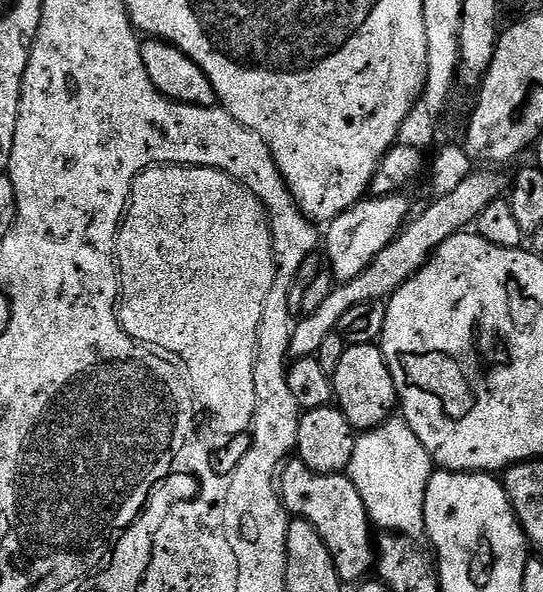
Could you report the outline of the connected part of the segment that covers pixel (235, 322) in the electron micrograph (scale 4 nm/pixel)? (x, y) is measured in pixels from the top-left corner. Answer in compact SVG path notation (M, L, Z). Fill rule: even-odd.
M153 165L149 169L144 169L131 184L131 198L127 200L127 211L119 227L119 238L115 241L115 263L119 282L117 312L123 330L142 345L149 345L155 351L162 351L176 362L191 365L191 377L195 377L195 389L199 389L199 397L203 397L203 401L211 405L210 413L215 413L215 421L219 421L219 429L227 429L227 433L232 433L235 438L246 434L255 420L257 395L261 391L257 384L257 354L261 349L265 299L269 299L269 291L273 291L275 278L271 221L263 204L242 183L234 181L228 173L222 173L219 169L212 169L206 165Z

